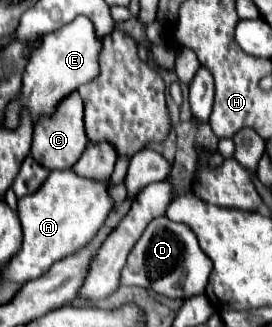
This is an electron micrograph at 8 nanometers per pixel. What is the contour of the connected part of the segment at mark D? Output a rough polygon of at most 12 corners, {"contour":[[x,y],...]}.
{"contour":[[153,219],[121,285],[205,293],[211,259],[183,223]]}

